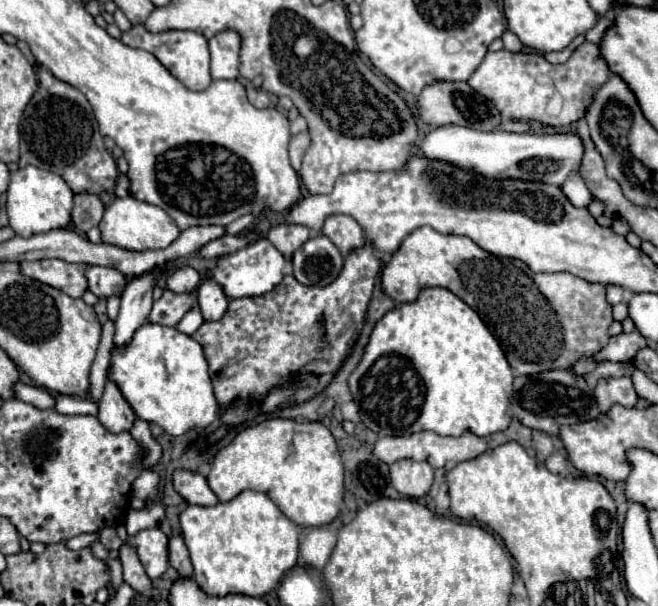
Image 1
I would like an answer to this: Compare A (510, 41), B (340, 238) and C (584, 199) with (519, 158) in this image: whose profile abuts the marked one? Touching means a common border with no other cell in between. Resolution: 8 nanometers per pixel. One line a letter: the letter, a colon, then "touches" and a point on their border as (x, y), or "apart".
A: apart
B: apart
C: touches (568, 177)

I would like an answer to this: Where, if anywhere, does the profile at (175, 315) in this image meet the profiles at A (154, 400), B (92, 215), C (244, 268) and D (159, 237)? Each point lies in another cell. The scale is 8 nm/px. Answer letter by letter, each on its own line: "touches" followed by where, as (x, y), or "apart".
A: touches (160, 323)
B: apart
C: apart
D: apart

